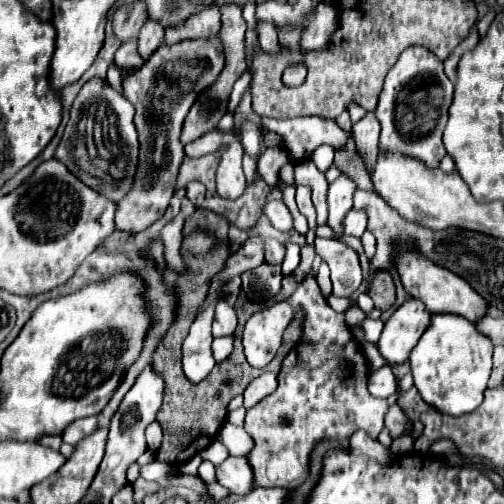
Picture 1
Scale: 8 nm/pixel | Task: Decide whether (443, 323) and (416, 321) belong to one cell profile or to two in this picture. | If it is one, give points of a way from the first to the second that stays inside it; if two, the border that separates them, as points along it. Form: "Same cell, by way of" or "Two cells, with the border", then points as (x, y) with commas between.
Two cells, with the border (408, 360), (421, 336), (429, 329), (432, 315)

